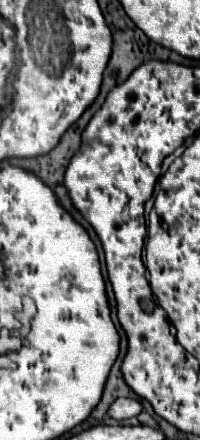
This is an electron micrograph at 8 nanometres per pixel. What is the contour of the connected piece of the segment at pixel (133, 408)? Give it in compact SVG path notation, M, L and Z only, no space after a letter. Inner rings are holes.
M117 398L109 410L107 410L107 416L115 418L115 420L125 420L125 418L133 418L141 412L141 404L133 398Z

